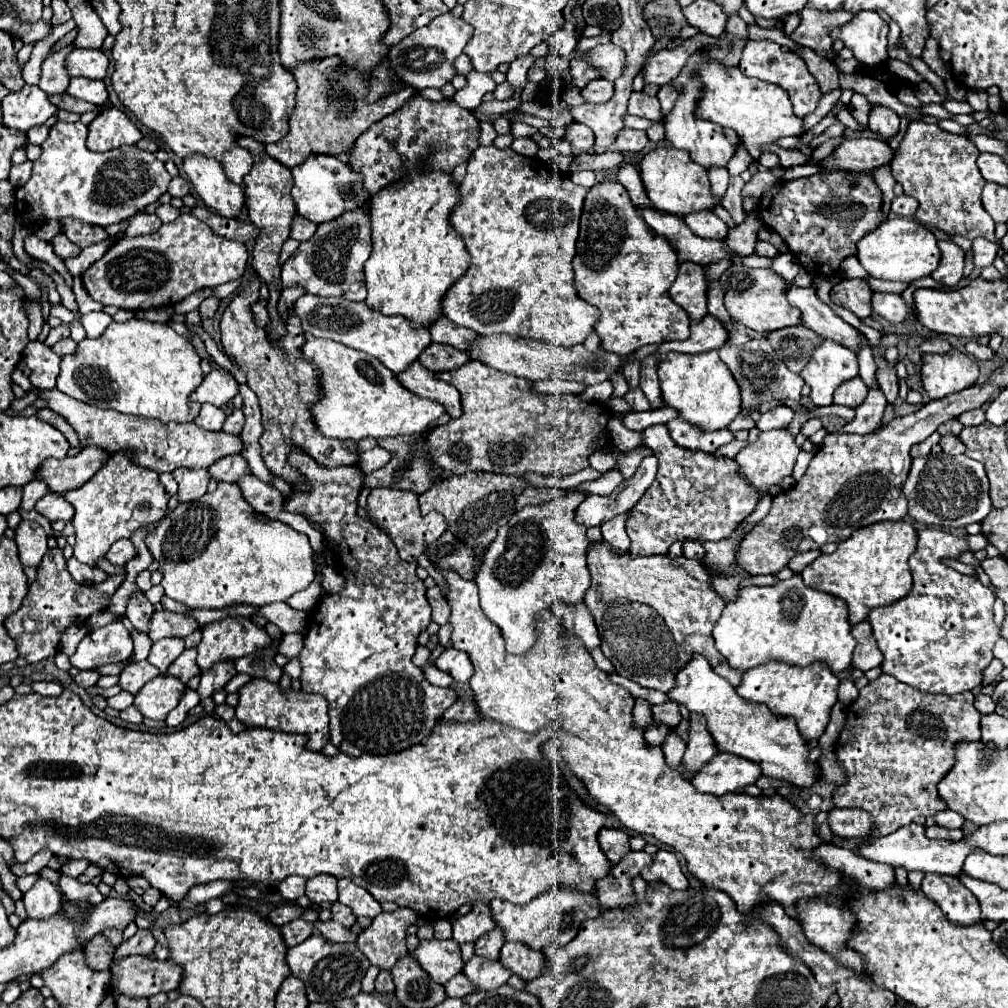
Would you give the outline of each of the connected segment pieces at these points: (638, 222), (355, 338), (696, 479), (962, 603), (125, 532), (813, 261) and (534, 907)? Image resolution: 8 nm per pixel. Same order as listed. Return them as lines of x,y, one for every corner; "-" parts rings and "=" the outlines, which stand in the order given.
602,180
592,186
584,198
584,208
580,216
580,236
576,242
574,264
574,284
578,296
602,312
596,332
602,338
602,348
618,356
628,356
646,344
662,344
670,340
686,340
690,336
688,314
670,298
668,290
678,274
676,250
668,246
666,238
660,238
646,222
636,214
628,192
616,180
=
304,294
292,306
294,314
300,318
302,328
318,338
328,338
344,346
368,352
376,356
392,372
404,372
412,362
418,360
422,350
432,344
428,330
416,330
408,318
384,316
366,306
366,302
350,302
344,298
322,298
=
666,424
648,426
642,436
644,444
652,448
658,458
658,476
626,518
626,534
632,540
630,554
634,558
666,554
674,542
684,540
698,540
700,544
724,540
754,512
760,498
756,490
740,478
736,460
676,446
676,442
670,440
=
926,528
918,532
918,548
910,558
910,568
914,576
914,586
908,596
900,598
894,604
872,608
868,622
872,624
874,638
884,654
882,670
898,678
904,684
916,686
922,692
932,694
960,694
982,684
982,670
992,662
992,648
1000,638
998,626
994,624
994,594
988,586
982,586
978,578
964,576
954,568
946,566
942,560
958,560
960,554
970,552
966,538
958,538
940,528
=
114,452
84,486
70,490
64,498
76,510
72,518
76,528
74,556
82,564
94,564
110,550
112,542
130,538
136,530
156,524
168,514
168,492
160,486
158,474
134,464
128,452
=
852,172
816,174
812,178
778,182
760,196
756,214
768,228
784,238
796,262
810,276
836,274
842,260
856,254
856,242
886,220
882,212
882,192
874,178
852,182
=
554,886
552,890
546,890
536,900
530,900
528,904
512,904
512,902
490,902
492,918
496,924
504,930
504,936
508,942
522,942
534,950
546,950
552,944
568,944
578,934
578,928
588,918
600,916
600,902
596,892
584,894
580,890
568,890
562,886

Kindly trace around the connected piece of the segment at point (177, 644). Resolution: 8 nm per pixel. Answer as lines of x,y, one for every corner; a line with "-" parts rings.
162,638
152,644
152,652
148,656
148,662
164,674
168,666
184,652
184,640
180,638

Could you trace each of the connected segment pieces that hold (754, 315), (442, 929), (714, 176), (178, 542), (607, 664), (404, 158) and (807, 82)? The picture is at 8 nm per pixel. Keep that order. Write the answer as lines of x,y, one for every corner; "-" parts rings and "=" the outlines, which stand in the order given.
734,262
732,268
728,268
720,276
720,284
726,292
724,306
730,312
730,316
736,322
740,322
740,324
744,324
744,326
748,326
760,334
768,334
772,330
802,324
800,322
800,310
796,310
786,298
788,286
792,286
792,284
768,268
752,270
752,268
742,266
740,262
=
436,920
436,924
434,924
434,938
448,940
450,932
452,932
452,924
448,920
=
722,166
722,168
716,168
716,170
710,170
708,172
710,176
710,182
712,182
712,192
722,196
728,188
728,180
730,180
730,174
728,174
728,168
=
220,482
214,492
206,492
196,502
180,502
154,530
146,536
146,546
160,562
162,586
166,596
184,602
190,608
224,608
232,604
266,606
278,600
288,600
292,594
306,590
314,574
312,548
308,536
296,532
288,524
256,514
244,500
238,484
=
598,647
593,650
589,651
590,655
592,656
594,662
602,671
606,672
607,674
616,674
614,667
612,666
610,660
608,660
602,650
=
416,94
400,110
372,124
370,130
356,140
356,146
350,154
350,166
364,174
364,188
370,194
376,194
402,178
408,166
426,166
432,170
452,172
480,146
478,138
480,122
476,120
474,112
460,108
452,98
432,102
=
748,40
746,48
744,48
744,54
742,54
740,70
746,76
754,76
754,78
768,80
768,82
774,82
774,84
782,86
790,94
790,100
794,104
794,112
800,118
810,114
818,106
818,100
822,98
822,92
820,92
816,80
812,78
812,74
808,72
804,60
800,56
796,56
794,52
780,52
780,46
774,44
774,42

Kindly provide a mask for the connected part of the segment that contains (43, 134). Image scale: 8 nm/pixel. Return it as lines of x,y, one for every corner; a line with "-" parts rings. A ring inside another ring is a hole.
34,126
32,130
28,130
28,142
30,144
42,144
48,138
48,128
42,126

